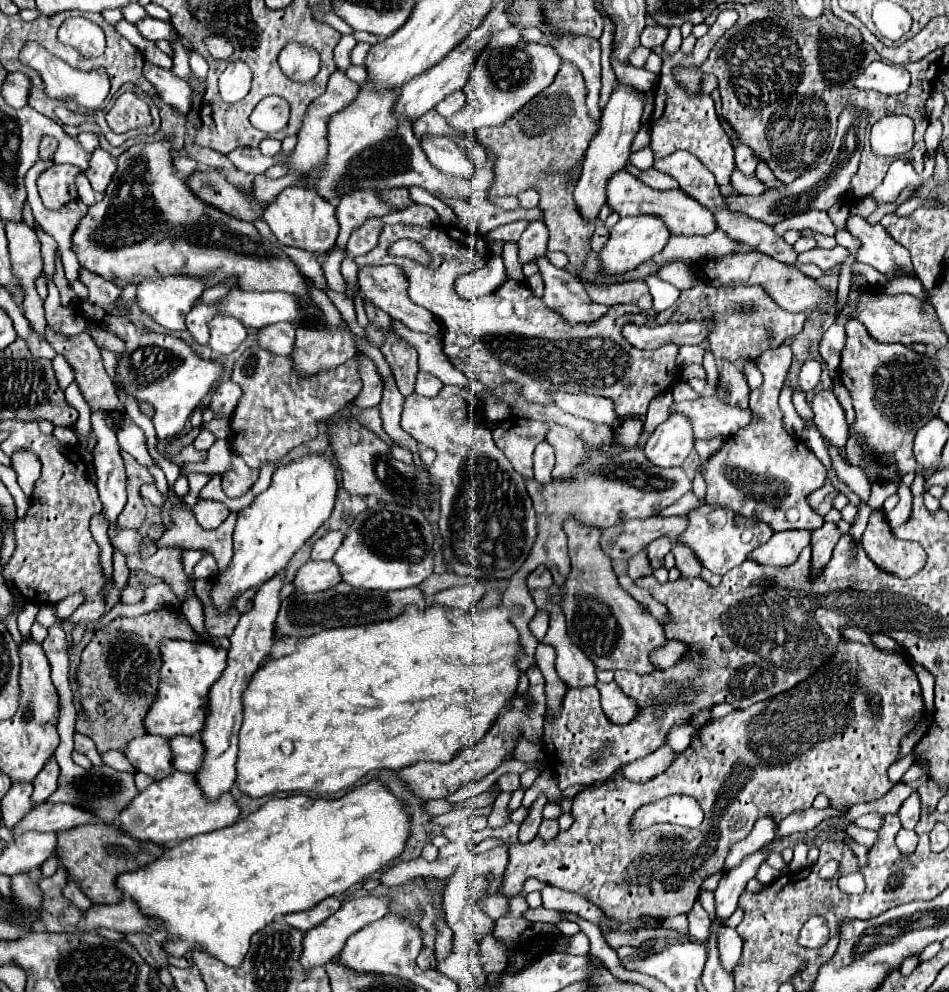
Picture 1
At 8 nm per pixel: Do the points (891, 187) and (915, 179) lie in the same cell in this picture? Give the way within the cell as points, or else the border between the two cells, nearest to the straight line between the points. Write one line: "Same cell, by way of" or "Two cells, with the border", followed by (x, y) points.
Same cell, by way of (892, 186)

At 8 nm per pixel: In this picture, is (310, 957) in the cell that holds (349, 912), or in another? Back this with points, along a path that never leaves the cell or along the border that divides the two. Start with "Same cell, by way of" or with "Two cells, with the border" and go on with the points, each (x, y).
Same cell, by way of (337, 931), (319, 945)

